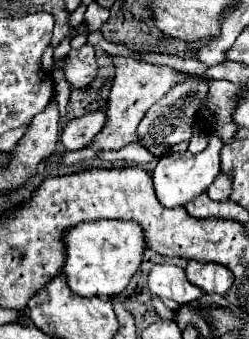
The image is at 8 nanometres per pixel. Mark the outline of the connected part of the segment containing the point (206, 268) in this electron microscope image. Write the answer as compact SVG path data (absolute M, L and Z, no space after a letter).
M189 261L187 263L187 279L201 287L205 293L219 293L225 295L227 289L233 283L233 273L221 265L221 263L201 263L201 261Z

